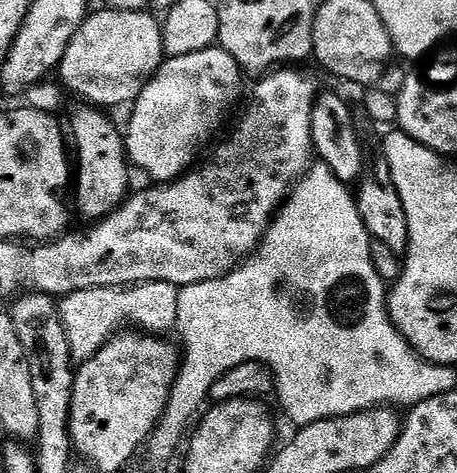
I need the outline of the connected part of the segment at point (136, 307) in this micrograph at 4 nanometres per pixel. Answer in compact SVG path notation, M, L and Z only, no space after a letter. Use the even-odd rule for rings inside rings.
M137 282L133 286L102 286L66 295L59 302L59 315L69 336L72 359L79 364L88 362L110 338L115 337L124 328L134 328L152 336L167 336L170 330L172 333L177 327L178 295L179 287L164 282Z

